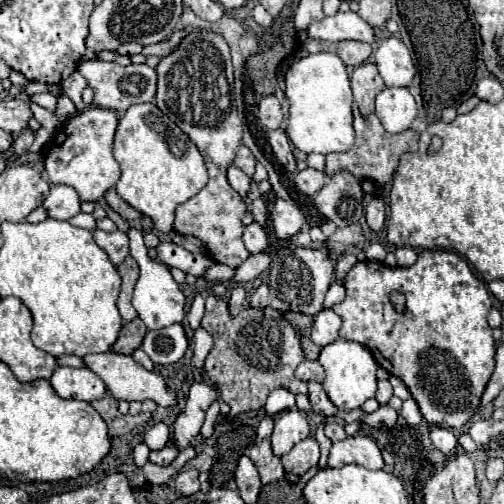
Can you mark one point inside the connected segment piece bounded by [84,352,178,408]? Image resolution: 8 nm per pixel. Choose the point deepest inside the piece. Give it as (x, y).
(127, 380)

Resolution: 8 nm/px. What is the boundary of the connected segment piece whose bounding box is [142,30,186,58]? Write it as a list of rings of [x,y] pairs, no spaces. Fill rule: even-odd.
[[[178,30],[178,32],[174,32],[166,42],[160,42],[160,44],[154,44],[154,46],[146,46],[146,48],[142,50],[142,54],[144,54],[144,56],[148,56],[148,54],[156,54],[158,58],[162,58],[162,56],[170,54],[172,48],[174,48],[184,36],[186,36],[186,30]]]

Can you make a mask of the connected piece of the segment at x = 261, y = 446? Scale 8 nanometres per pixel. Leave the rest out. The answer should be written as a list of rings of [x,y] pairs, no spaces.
[[[268,438],[250,448],[250,458],[252,458],[254,466],[258,468],[260,480],[264,484],[276,482],[276,480],[280,480],[284,476],[284,468],[280,464],[280,458],[272,452],[272,446],[270,446]]]

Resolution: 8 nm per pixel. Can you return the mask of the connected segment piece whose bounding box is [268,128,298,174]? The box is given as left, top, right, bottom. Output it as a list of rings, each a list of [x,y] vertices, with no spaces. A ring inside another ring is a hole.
[[[282,128],[274,130],[274,132],[268,132],[268,142],[274,150],[274,156],[280,160],[280,164],[288,170],[288,172],[298,172],[296,168],[296,158],[292,154],[292,148],[290,148],[290,140],[286,136],[286,132]]]

